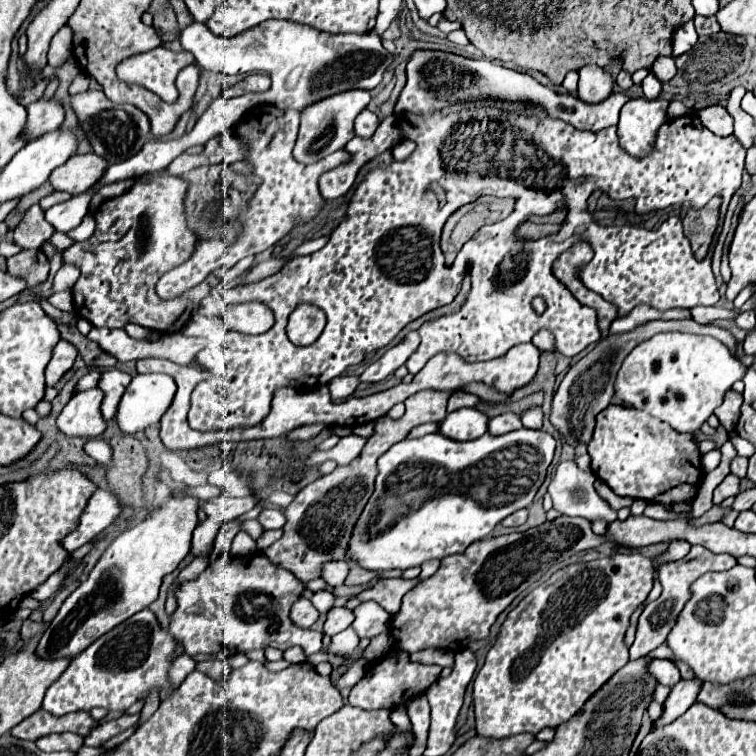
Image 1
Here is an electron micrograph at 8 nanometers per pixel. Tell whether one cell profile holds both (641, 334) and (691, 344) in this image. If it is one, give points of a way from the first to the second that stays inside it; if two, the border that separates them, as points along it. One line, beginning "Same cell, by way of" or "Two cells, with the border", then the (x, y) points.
Two cells, with the border (620, 368), (627, 354), (630, 354), (634, 347), (662, 333), (684, 332), (712, 336), (722, 341), (731, 350)

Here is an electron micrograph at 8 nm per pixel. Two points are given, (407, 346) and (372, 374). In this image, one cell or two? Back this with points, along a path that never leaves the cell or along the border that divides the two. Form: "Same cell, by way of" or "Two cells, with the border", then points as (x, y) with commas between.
Same cell, by way of (389, 361), (377, 377)

